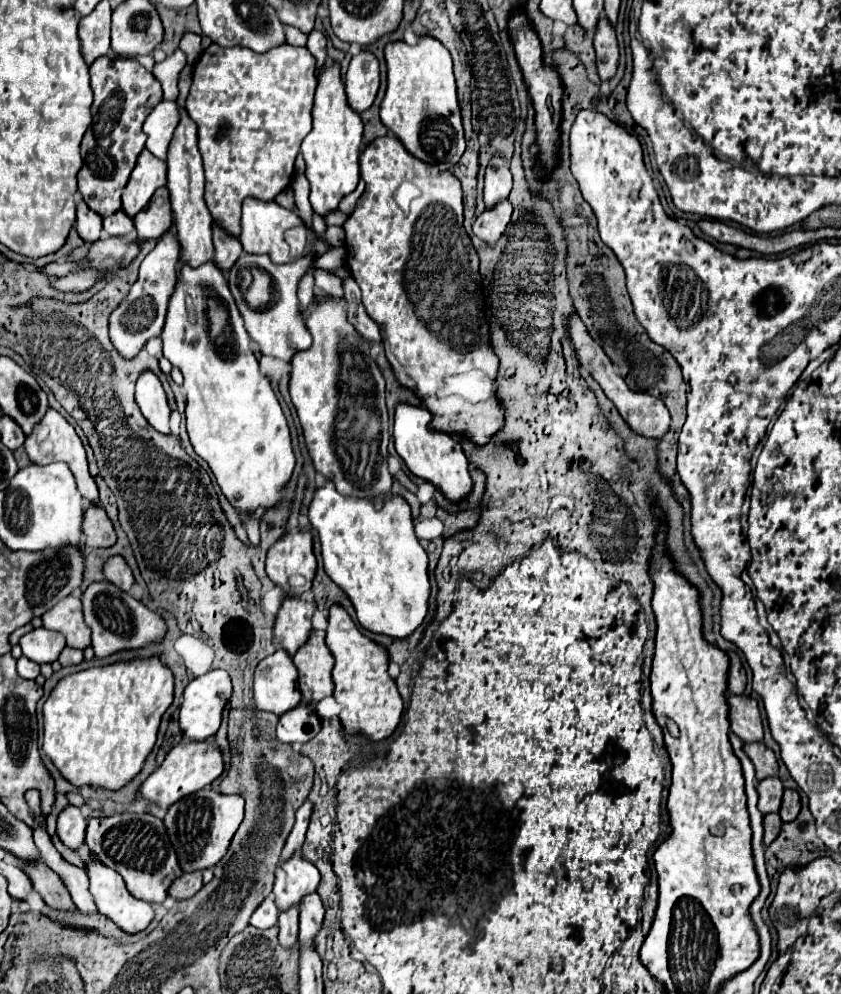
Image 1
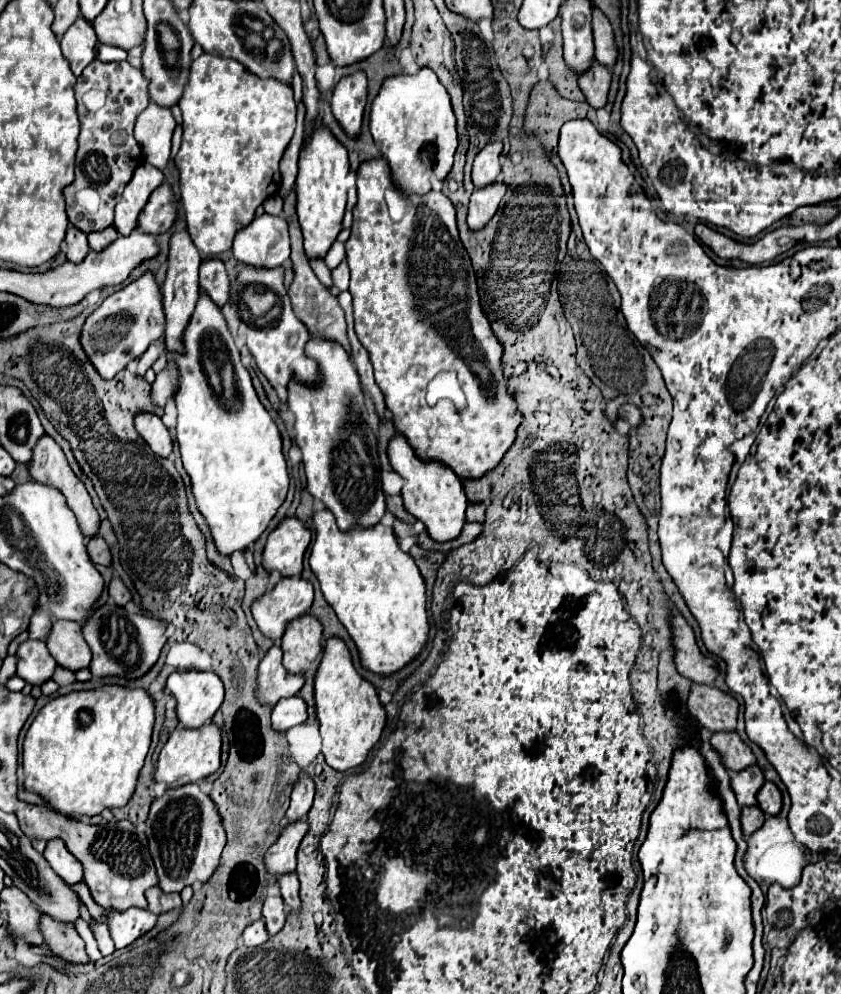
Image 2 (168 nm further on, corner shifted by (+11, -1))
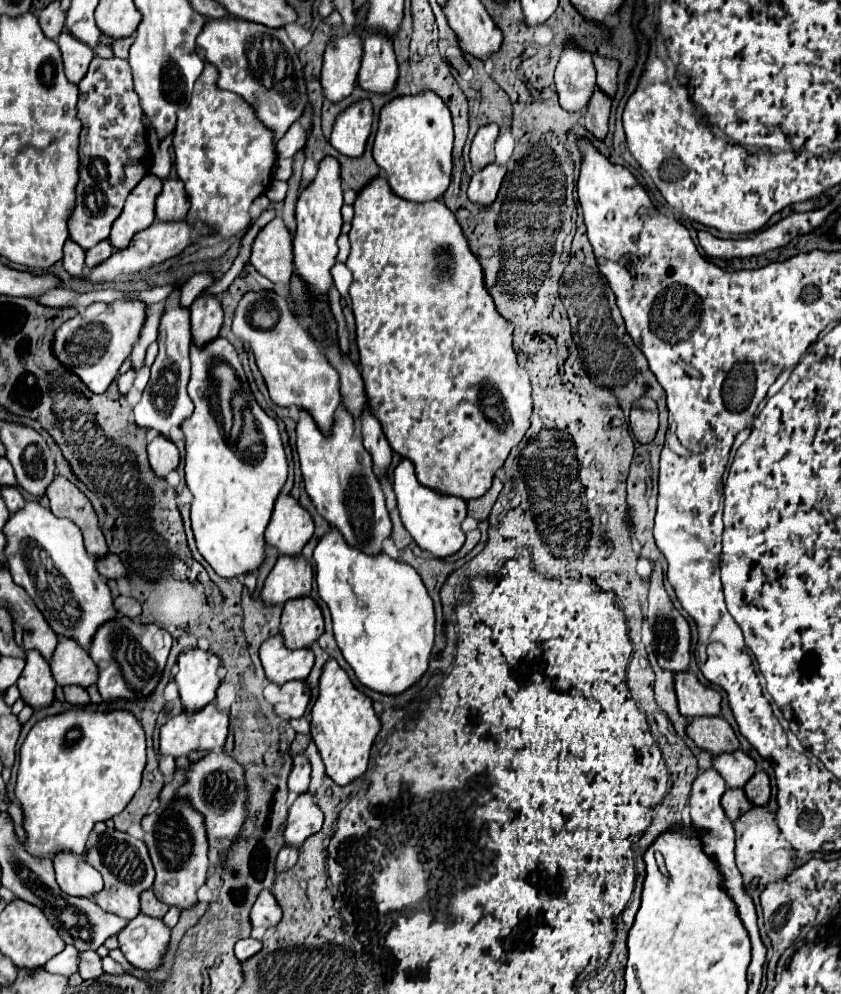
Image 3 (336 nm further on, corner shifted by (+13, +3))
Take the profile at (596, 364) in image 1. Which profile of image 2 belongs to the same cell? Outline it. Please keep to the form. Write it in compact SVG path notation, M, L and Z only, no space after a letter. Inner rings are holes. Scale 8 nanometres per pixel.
M623 406L621 412L623 412L623 420L625 420L629 426L637 426L637 424L641 422L641 412L639 412L635 406Z

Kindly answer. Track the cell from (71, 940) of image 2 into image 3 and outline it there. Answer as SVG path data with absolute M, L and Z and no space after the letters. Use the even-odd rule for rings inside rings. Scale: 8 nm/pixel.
M85 950L85 952L79 952L79 974L81 978L97 978L103 974L103 968L101 968L101 958L95 950Z

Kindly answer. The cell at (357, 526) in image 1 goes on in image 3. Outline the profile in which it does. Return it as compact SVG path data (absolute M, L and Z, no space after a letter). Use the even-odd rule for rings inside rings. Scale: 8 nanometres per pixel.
M337 528L315 546L315 580L321 600L329 606L337 646L361 684L383 694L401 694L427 670L435 640L433 600L417 570L379 552L369 556L351 548Z

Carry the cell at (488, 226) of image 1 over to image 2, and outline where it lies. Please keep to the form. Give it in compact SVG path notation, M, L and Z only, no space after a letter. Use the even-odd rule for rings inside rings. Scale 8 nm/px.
M503 182L473 190L471 200L469 200L469 214L467 214L467 224L471 230L481 230L493 218L505 190L507 188Z

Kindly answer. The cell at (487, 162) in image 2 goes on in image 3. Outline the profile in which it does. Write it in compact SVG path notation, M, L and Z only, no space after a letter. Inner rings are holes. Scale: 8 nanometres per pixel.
M487 124L483 126L471 144L471 164L477 168L485 168L487 164L495 162L495 154L493 154L493 146L495 140L499 136L499 126L497 124Z

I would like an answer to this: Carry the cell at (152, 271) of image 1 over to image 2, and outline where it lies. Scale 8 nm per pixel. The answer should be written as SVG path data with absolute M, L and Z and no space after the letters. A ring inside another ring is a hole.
M147 272L137 282L131 282L123 290L105 298L103 304L93 314L87 316L81 328L81 346L83 352L87 352L87 358L91 360L99 376L111 380L133 358L139 358L149 348L151 342L159 340L163 336L163 328L165 316L159 286L155 278Z

